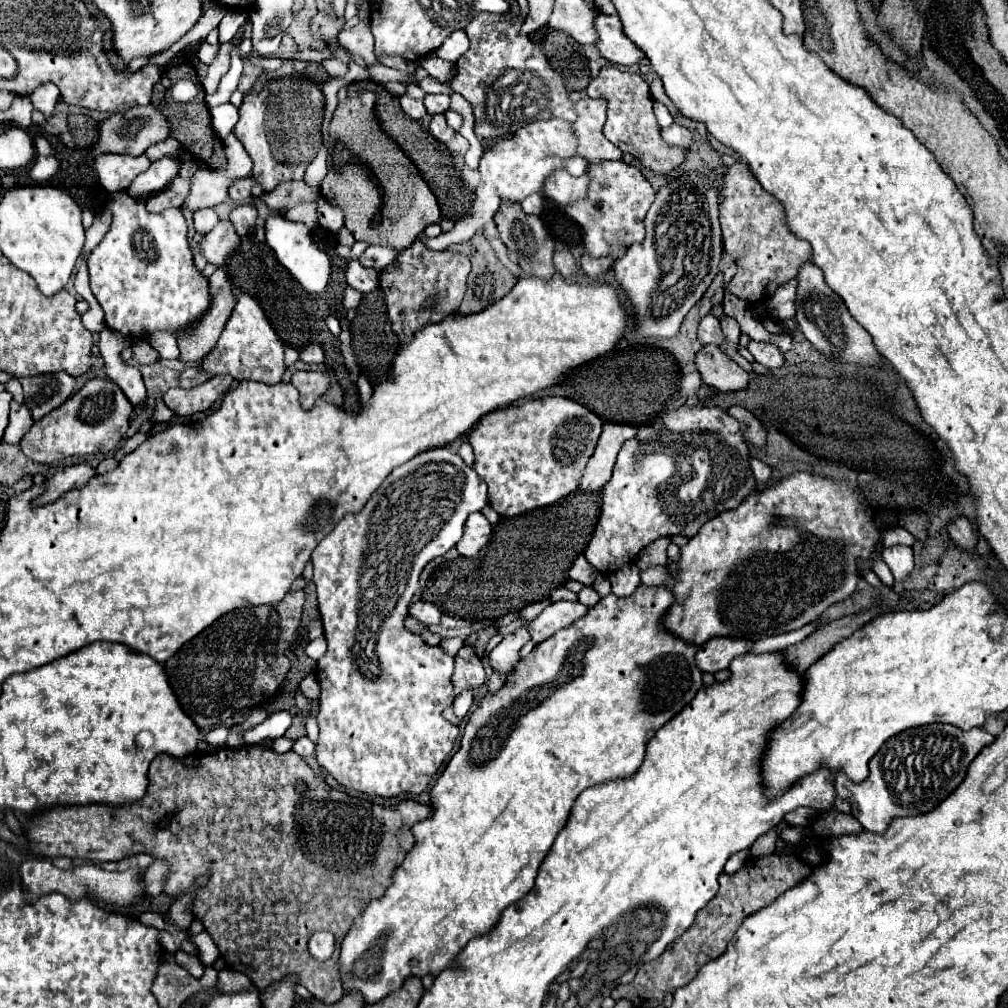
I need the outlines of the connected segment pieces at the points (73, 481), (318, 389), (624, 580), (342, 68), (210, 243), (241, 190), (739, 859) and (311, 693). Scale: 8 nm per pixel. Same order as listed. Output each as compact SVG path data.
M76 464L76 466L68 466L66 470L56 472L56 476L52 476L50 480L46 480L44 484L44 494L34 498L34 506L42 506L42 504L50 504L54 500L58 500L58 496L76 490L80 486L84 486L92 476L96 474L96 470L88 464Z
M296 372L296 376L292 376L292 384L300 392L300 402L304 402L302 406L310 410L318 396L328 388L328 376L322 372Z
M626 564L616 574L610 574L608 578L612 582L612 594L618 598L626 598L634 594L634 590L640 584L640 570L636 564Z
M334 58L320 62L320 66L324 68L326 76L332 76L332 78L334 78L334 76L344 76L344 74L348 72L348 66L346 66L346 64L342 64L340 60L334 60Z
M230 220L218 222L214 230L208 232L204 242L200 244L206 260L216 266L224 266L228 258L234 254L234 250L238 250L238 246L240 246L240 234L236 232Z
M244 178L244 180L236 180L232 186L230 186L230 198L238 204L244 204L250 200L250 188L254 186L254 180L252 178Z
M742 850L742 852L734 854L734 856L730 856L730 860L728 860L726 866L724 866L724 872L726 872L726 874L730 874L730 872L732 872L732 874L738 872L738 870L744 866L746 858L748 858L748 852L746 852L746 850Z
M308 674L302 682L300 682L300 692L308 698L308 700L316 700L318 694L320 694L320 686L318 686L318 680L314 674Z

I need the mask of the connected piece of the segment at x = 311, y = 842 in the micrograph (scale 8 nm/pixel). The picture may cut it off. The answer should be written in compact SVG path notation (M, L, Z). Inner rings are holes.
M250 744L214 752L192 752L184 758L158 754L150 764L148 782L148 792L138 802L126 802L122 806L90 804L50 808L30 822L26 836L30 844L42 846L38 854L46 858L88 858L100 864L146 852L154 860L164 860L170 870L164 892L176 898L192 892L194 916L200 922L204 920L204 928L228 968L248 974L260 990L282 980L286 974L296 974L302 986L320 1002L338 1002L342 998L342 982L338 976L340 942L368 902L386 892L394 868L402 864L414 846L410 828L428 818L432 808L414 800L384 806L354 798L342 790L332 790L298 754L278 754L268 746ZM164 818L170 818L170 822L158 826ZM210 866L214 868L210 882L194 888L194 880ZM320 930L328 930L336 938L336 950L324 962L314 960L308 952L308 940Z

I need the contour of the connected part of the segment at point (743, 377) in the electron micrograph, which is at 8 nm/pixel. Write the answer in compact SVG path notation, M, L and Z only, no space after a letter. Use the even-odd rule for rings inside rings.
M704 346L696 352L696 368L702 374L702 382L718 388L720 392L744 390L750 382L748 372L744 372L736 362L732 362L720 346Z

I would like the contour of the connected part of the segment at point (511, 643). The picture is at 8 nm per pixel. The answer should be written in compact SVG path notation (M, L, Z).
M520 626L516 632L508 634L492 652L490 652L490 662L494 670L500 670L504 674L510 674L514 670L514 666L518 664L518 652L520 648L530 640L530 632L526 630L526 626Z

